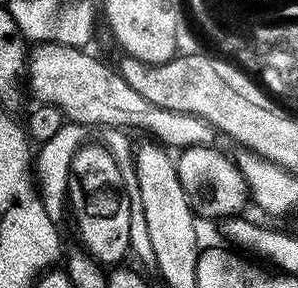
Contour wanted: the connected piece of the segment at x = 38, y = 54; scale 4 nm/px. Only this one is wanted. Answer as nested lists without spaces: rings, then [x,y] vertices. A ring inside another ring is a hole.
[[[43,42],[29,51],[27,63],[27,86],[37,97],[38,103],[49,103],[61,109],[70,123],[86,128],[126,128],[138,126],[146,130],[166,148],[180,152],[188,146],[212,146],[219,138],[219,131],[207,119],[187,112],[159,108],[151,104],[123,76],[105,62],[100,62],[88,49],[77,49],[61,43]]]

